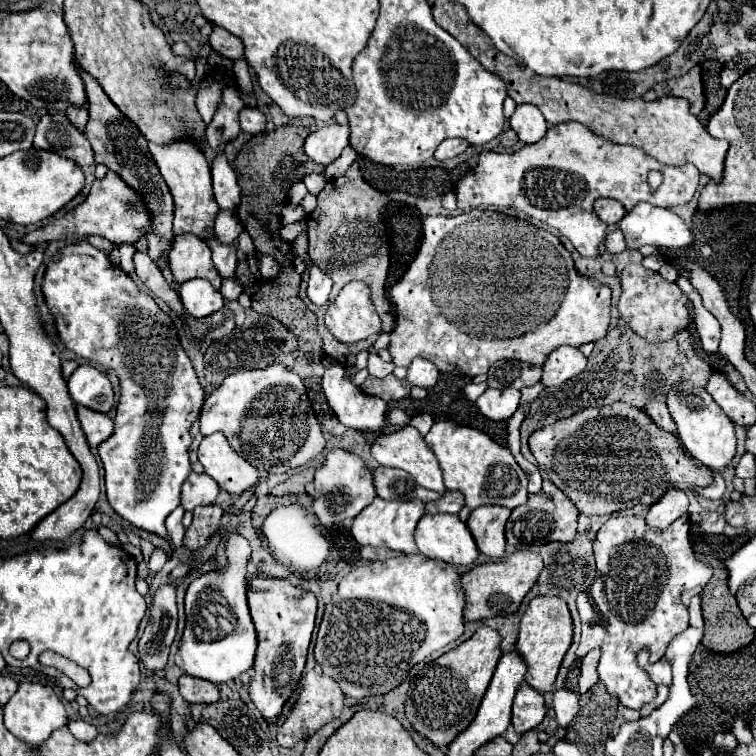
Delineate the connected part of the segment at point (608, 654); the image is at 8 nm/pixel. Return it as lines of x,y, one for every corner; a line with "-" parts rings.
610,516
610,520
596,534
594,558
596,558
596,568
598,568
600,576
590,586
588,594
590,594
590,600
592,600
596,612
600,614
600,620
582,630
582,638
580,638
576,656
582,658
588,650
602,648
602,658
598,664
600,680
606,684
608,692
612,696
618,696
618,700
626,708
640,710
644,704
648,704
656,698
656,684
650,680
648,672
638,666
636,652
640,648
648,648
650,664
658,662
664,656
668,642
676,634
680,634
682,630
688,628
688,608
682,604
680,594
688,588
704,586
712,578
712,568
702,564
694,556
694,550
690,546
688,528
690,528
688,516
674,520
666,530
660,530
660,532
648,528
646,522
638,516

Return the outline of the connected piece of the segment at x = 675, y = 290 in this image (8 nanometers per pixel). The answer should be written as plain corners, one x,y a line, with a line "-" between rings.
630,262
622,270
620,280
622,280
622,296
618,302
618,310
636,334
646,338
648,342
660,342
676,336
682,328
688,328
690,324
688,298
676,284
666,282
658,272
652,272
642,264
634,262

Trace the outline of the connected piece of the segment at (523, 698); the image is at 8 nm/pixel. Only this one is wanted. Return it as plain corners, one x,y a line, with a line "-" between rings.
520,684
514,704
512,704
512,726
518,734
524,734
532,728
536,728
546,714
544,696
536,690
532,690
528,684

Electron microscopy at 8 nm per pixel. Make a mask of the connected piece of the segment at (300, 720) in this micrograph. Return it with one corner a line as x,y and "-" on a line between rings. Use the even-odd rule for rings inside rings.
312,670
312,672
304,674
300,678
298,700
296,700
292,712
286,716
284,724
278,726
278,734
276,734
278,744
284,746
284,748
292,748
292,746
296,746
298,740
304,740
304,738
312,736
324,724
328,724
334,718
338,718
340,712
342,712
342,708
344,708
344,698
346,696
340,690
340,686
336,682
332,682
332,678
328,678
326,674
320,674
318,670

